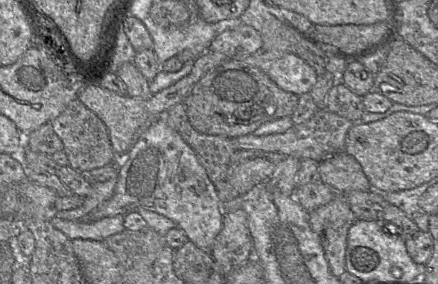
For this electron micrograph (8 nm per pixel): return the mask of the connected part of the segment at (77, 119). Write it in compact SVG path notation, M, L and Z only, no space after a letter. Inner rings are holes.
M78 98L73 100L50 124L63 143L63 152L67 155L72 169L81 173L115 164L117 156L112 149L105 124Z

